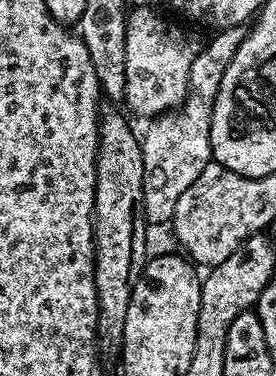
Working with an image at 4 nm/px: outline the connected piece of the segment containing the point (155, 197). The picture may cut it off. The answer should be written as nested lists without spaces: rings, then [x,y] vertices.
[[[233,26],[227,30],[219,30],[215,38],[203,45],[201,52],[192,62],[192,72],[188,76],[186,98],[182,105],[168,114],[160,114],[157,118],[145,123],[146,131],[141,131],[142,155],[144,156],[144,196],[142,197],[142,213],[147,223],[169,223],[176,212],[176,200],[200,172],[212,161],[210,152],[210,133],[212,132],[212,112],[216,104],[216,96],[220,92],[220,80],[224,80],[224,72],[236,56],[236,48],[246,39],[247,31],[242,26]]]

